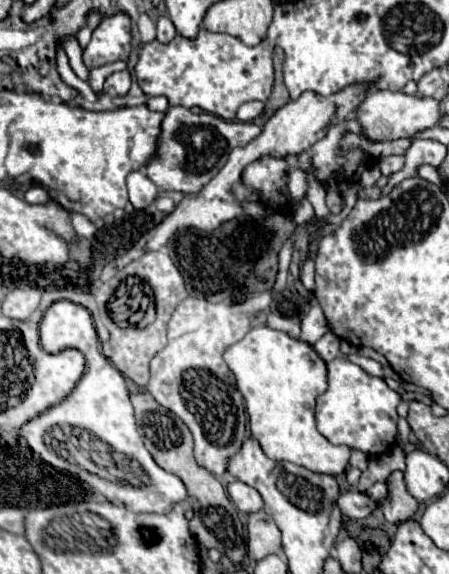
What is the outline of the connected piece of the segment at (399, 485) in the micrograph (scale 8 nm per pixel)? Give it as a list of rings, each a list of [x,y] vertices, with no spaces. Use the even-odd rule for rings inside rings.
[[[393,471],[393,475],[389,475],[387,479],[387,487],[389,487],[389,495],[385,497],[381,509],[385,513],[385,519],[389,523],[403,523],[407,519],[411,519],[417,511],[417,499],[409,495],[409,491],[405,489],[405,479],[401,471]]]

